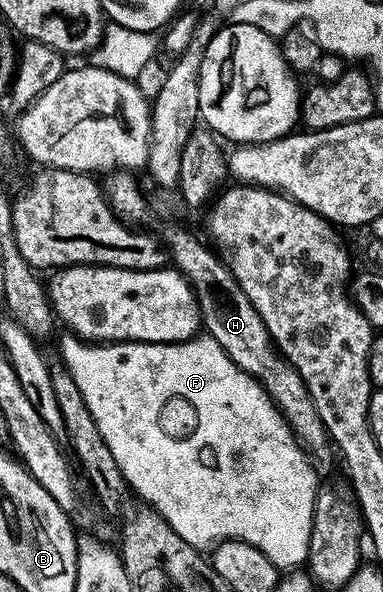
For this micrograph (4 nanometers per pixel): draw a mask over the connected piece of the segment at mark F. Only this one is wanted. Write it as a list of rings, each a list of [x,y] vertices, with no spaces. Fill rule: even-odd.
[[[65,335],[61,341],[61,357],[60,360],[69,370],[71,379],[75,379],[75,383],[87,403],[87,411],[91,411],[91,419],[95,419],[95,427],[99,427],[99,435],[103,435],[103,443],[107,443],[107,447],[111,447],[111,455],[115,455],[115,463],[119,463],[119,467],[123,471],[126,486],[132,492],[134,489],[145,500],[142,502],[148,508],[154,509],[173,528],[175,535],[179,535],[187,543],[191,543],[201,551],[204,550],[204,545],[212,547],[217,544],[217,540],[213,537],[215,533],[243,527],[243,529],[249,529],[245,533],[245,541],[259,547],[259,551],[263,551],[263,555],[267,555],[267,559],[271,559],[271,563],[275,563],[278,570],[289,571],[294,566],[301,567],[308,562],[313,508],[319,488],[318,470],[315,468],[310,454],[300,449],[300,442],[294,437],[284,415],[274,405],[264,387],[247,371],[241,370],[233,363],[215,339],[208,335],[196,335],[189,341],[173,344],[135,341],[90,343],[81,340],[76,335]]]

